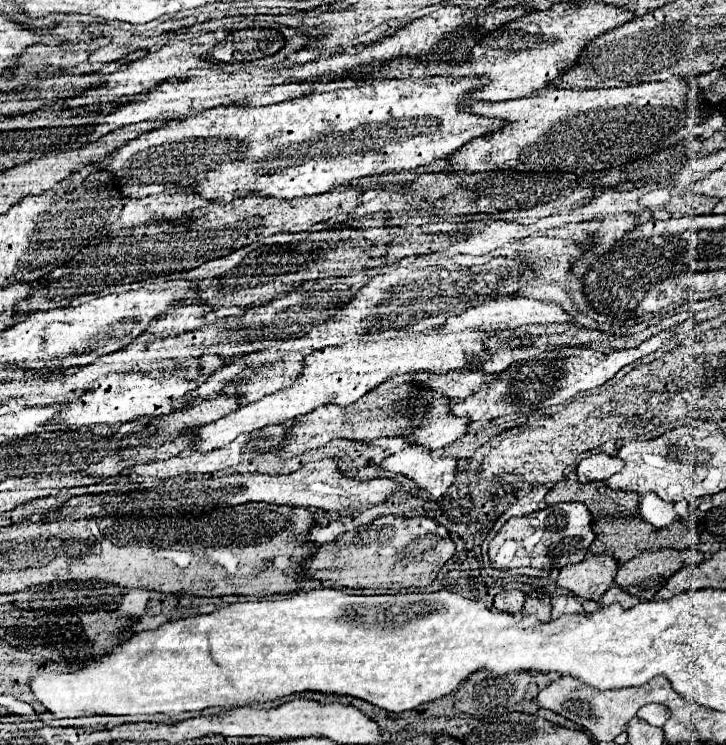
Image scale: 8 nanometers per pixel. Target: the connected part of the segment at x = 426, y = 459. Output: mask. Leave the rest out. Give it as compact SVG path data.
M409 445L403 451L387 457L381 463L381 471L407 475L437 499L447 491L449 485L453 485L457 459L437 455L435 451L425 451L425 447Z

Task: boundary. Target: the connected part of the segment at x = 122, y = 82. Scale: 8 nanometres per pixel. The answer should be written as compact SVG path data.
M209 31L203 33L195 39L187 39L187 41L173 41L163 45L159 51L145 55L139 61L129 63L127 69L123 71L115 71L111 75L107 75L103 79L103 83L95 89L87 89L83 95L73 97L73 99L65 99L65 107L79 107L79 105L91 105L91 103L103 103L103 101L117 101L117 97L125 97L125 95L135 95L141 91L149 91L149 87L157 87L157 83L163 83L165 79L173 77L173 75L181 75L189 69L199 67L199 55L205 57L205 51L209 51L209 47L213 47L213 43L217 43L217 39L221 39L221 33L225 31Z

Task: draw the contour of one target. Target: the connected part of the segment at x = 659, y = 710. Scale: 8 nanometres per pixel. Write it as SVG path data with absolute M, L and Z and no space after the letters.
M645 705L637 711L637 717L647 721L649 725L663 727L663 723L669 719L669 709L665 705Z

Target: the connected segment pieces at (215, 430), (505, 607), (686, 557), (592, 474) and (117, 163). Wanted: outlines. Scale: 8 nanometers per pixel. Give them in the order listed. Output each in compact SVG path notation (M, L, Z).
M465 329L459 333L447 333L447 331L423 331L409 337L395 337L387 341L369 343L365 347L353 347L353 345L337 345L337 347L325 347L323 351L315 351L305 359L303 375L287 389L281 389L273 395L265 395L259 401L253 401L249 405L241 405L235 413L225 415L209 425L203 425L195 431L195 445L191 449L195 451L211 451L225 447L231 443L237 435L257 431L265 425L283 423L295 417L301 417L321 405L337 403L341 407L351 405L355 399L365 395L367 391L375 389L379 383L383 383L391 375L411 373L411 371L453 371L453 369L467 369L471 361L485 359L489 351L485 349L485 339L489 339L491 331L477 331L477 329Z
M509 589L501 591L495 595L495 609L499 611L509 611L509 613L519 613L525 601L525 593L519 589Z
M697 549L643 551L643 555L637 555L619 567L615 583L633 597L653 599L675 571L701 561L703 555Z
M591 453L589 457L581 459L581 463L577 465L577 477L581 483L589 483L589 481L605 481L609 479L613 473L623 469L621 457L617 455L607 455L607 453Z
M425 77L425 79L377 79L377 81L369 81L361 87L353 87L353 89L337 89L337 91L329 91L329 93L313 93L313 95L305 95L301 99L291 99L291 101L283 101L283 103L275 103L275 105L267 105L267 107L249 107L249 105L227 105L227 107L213 107L207 109L203 115L197 115L193 119L181 119L181 121L169 121L167 125L163 125L161 129L143 133L141 137L127 141L121 149L117 149L111 157L111 163L105 165L107 171L111 171L117 179L117 185L121 187L123 195L129 197L147 197L147 195L155 195L161 193L169 187L195 187L197 191L207 197L207 199L219 199L219 201L231 201L235 197L245 197L249 193L261 193L261 195L271 195L271 197L279 197L279 199L295 199L295 197L311 197L311 195L319 195L319 193L327 193L331 189L335 189L337 185L347 185L353 179L361 179L365 175L375 175L375 173L387 173L387 171L405 171L405 169L417 169L421 165L429 165L437 159L449 157L457 151L457 147L463 147L465 143L469 143L471 139L477 139L481 135L489 135L493 131L499 131L499 127L507 125L505 119L489 119L489 117L481 117L481 115L473 115L469 111L465 111L465 97L469 97L477 87L485 87L489 79L485 77Z

